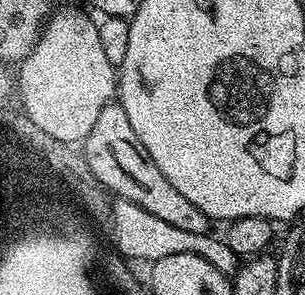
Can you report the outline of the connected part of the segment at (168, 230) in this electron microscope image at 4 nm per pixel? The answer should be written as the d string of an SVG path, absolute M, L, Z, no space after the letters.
M121 198L113 201L108 212L109 218L111 226L114 227L113 247L127 261L153 262L160 258L168 258L172 254L196 254L200 258L204 258L204 262L216 266L216 270L220 270L220 274L224 274L228 278L233 278L238 274L240 258L232 250L232 246L226 244L221 235L210 236L211 234L206 232L179 230L177 226L168 226L168 222L164 222L164 218L156 218L156 214L148 214L148 210L136 206L131 200Z

